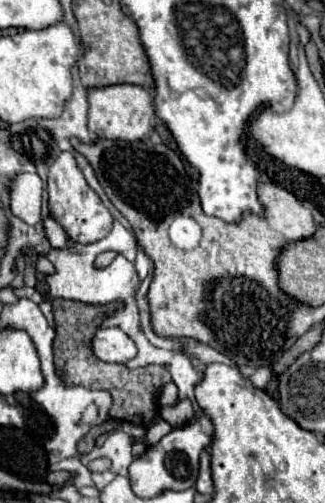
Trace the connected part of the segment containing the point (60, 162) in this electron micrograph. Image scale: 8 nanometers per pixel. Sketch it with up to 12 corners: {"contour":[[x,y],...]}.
{"contour":[[70,152],[48,170],[50,216],[80,244],[114,218]]}

